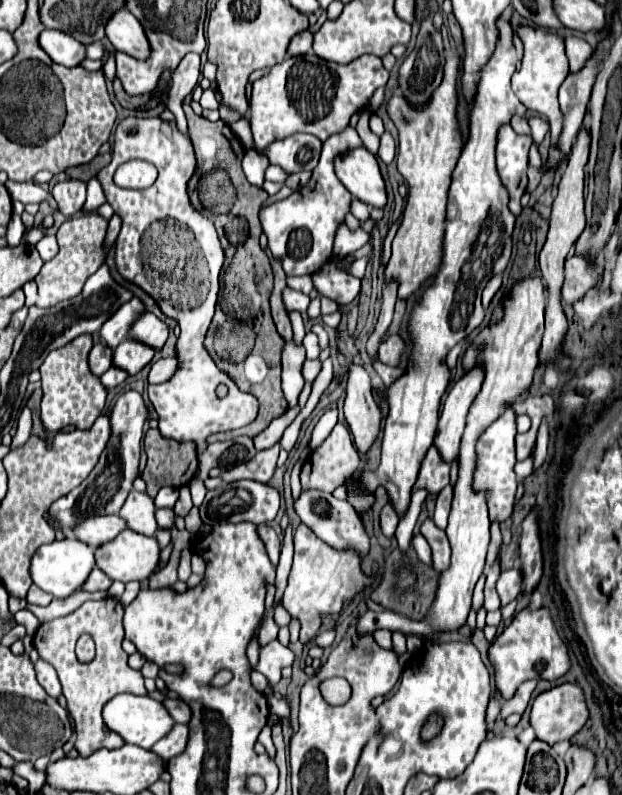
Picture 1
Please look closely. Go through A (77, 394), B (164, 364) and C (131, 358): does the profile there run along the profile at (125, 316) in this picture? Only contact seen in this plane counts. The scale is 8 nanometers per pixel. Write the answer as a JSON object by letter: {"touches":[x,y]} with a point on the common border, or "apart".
{"A":{"touches":[104,345]},"B":"apart","C":{"touches":[119,343]}}

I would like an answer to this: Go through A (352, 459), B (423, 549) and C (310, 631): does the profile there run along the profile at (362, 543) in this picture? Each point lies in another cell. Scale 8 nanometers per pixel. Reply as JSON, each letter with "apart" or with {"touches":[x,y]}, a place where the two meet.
{"A":{"touches":[317,489]},"B":"apart","C":{"touches":[330,543]}}

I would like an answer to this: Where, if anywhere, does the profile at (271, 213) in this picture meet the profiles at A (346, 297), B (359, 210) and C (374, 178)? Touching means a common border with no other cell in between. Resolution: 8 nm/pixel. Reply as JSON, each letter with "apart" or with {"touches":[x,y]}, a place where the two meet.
{"A":{"touches":[321,265]},"B":{"touches":[349,206]},"C":{"touches":[335,172]}}

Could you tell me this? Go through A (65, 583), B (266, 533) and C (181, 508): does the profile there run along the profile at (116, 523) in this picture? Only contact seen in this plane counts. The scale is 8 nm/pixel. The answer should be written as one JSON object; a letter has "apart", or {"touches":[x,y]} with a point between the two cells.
{"A":{"touches":[81,541]},"B":"apart","C":"apart"}

